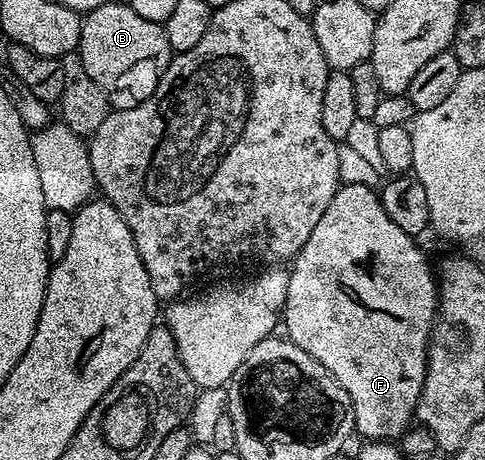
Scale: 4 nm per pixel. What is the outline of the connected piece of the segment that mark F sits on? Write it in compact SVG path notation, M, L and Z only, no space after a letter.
M342 184L337 194L328 202L328 210L324 210L324 215L320 217L320 222L316 222L316 230L308 234L308 242L298 251L288 271L290 281L288 282L288 294L286 295L286 307L284 309L285 335L304 354L316 358L324 370L338 385L346 391L350 399L350 410L352 413L352 424L358 432L370 442L390 442L401 437L404 429L411 423L418 407L418 399L422 393L422 383L426 373L426 350L432 335L432 329L436 323L436 313L438 311L438 286L436 283L436 272L430 269L430 264L426 261L424 253L418 249L419 241L415 237L404 234L388 214L384 214L382 197L373 187L368 185Z

